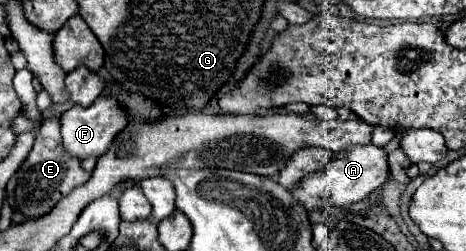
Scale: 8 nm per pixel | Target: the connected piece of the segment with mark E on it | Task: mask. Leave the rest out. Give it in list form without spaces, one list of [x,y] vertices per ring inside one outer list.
[[[54,114],[50,118],[42,120],[42,126],[36,134],[34,146],[18,170],[18,186],[16,186],[16,204],[18,208],[26,214],[26,218],[38,218],[48,214],[60,198],[70,194],[76,186],[82,186],[88,182],[90,172],[86,172],[80,166],[80,158],[68,154],[62,146],[62,136],[60,136],[60,116]]]

